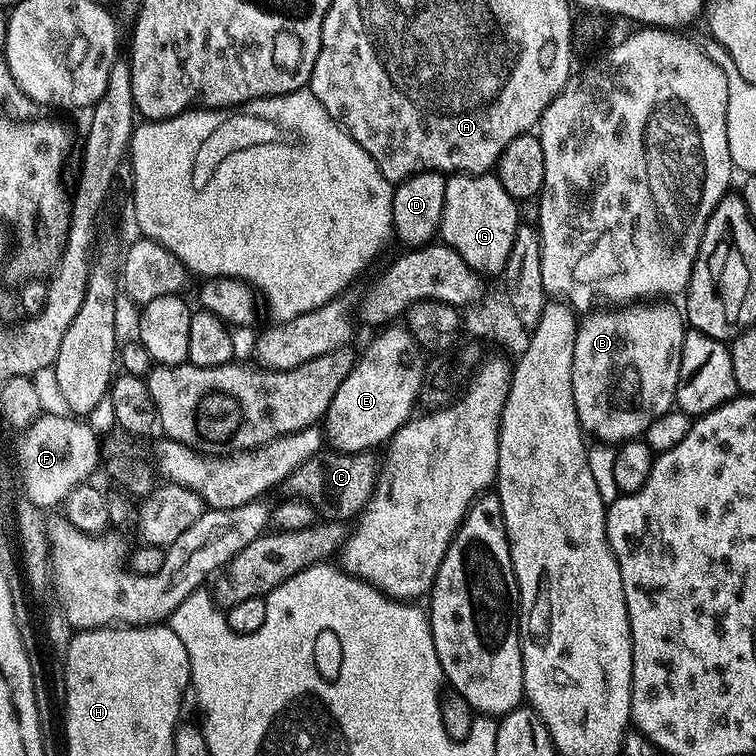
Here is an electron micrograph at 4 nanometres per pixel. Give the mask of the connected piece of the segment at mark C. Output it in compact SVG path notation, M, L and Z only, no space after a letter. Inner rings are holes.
M328 450L311 456L298 470L290 473L282 485L283 495L311 504L312 511L324 522L352 522L368 504L376 485L378 460L371 451L337 452Z

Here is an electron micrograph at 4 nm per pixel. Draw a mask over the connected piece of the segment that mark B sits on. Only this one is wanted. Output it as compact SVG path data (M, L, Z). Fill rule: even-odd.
M632 302L627 306L612 306L609 312L596 312L592 310L588 316L579 321L576 329L576 341L574 342L574 366L572 367L572 389L574 390L574 406L580 419L580 427L585 433L596 435L595 439L600 442L623 442L634 440L645 435L644 431L655 420L660 420L668 411L673 411L676 402L676 387L678 386L678 370L682 362L682 342L686 331L686 320L681 309L676 308L672 302Z

